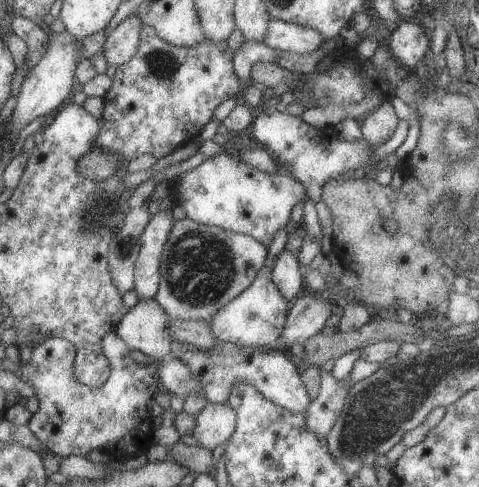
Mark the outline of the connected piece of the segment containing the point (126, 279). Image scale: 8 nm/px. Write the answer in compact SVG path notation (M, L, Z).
M148 201L131 208L126 214L125 224L112 240L110 250L111 275L120 294L134 289L134 268L142 247L141 237L151 220Z

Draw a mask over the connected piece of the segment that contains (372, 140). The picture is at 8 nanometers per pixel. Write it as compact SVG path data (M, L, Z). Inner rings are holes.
M390 100L380 103L377 109L367 112L361 118L363 138L370 146L382 146L397 130L400 119Z

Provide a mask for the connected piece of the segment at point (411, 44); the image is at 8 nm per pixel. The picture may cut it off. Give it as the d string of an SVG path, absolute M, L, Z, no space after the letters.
M416 22L399 23L398 28L391 32L389 52L403 67L415 70L418 62L422 62L430 49L430 33Z

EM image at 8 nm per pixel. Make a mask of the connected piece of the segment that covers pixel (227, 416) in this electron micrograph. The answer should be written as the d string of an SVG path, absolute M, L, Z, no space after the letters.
M209 403L196 416L194 438L202 448L214 448L229 440L236 430L236 412L228 404Z

